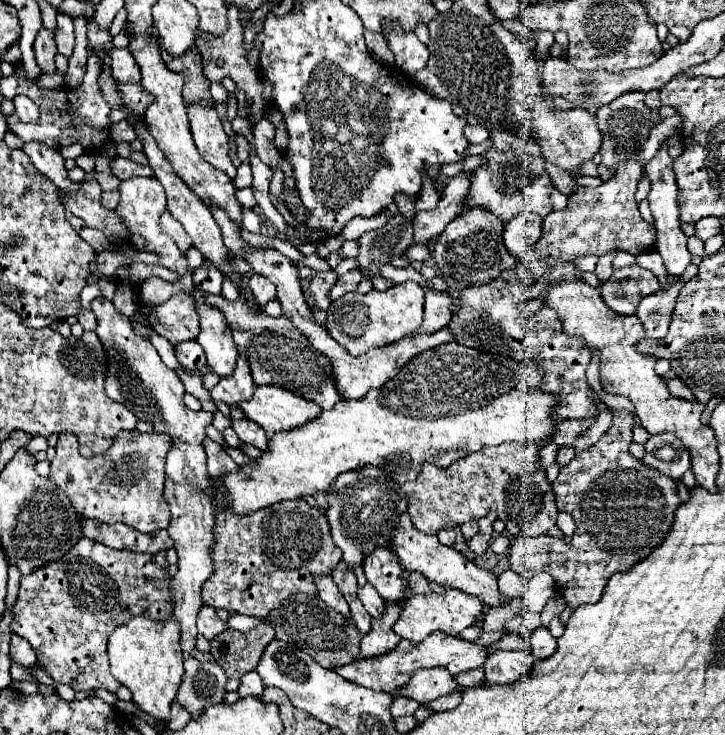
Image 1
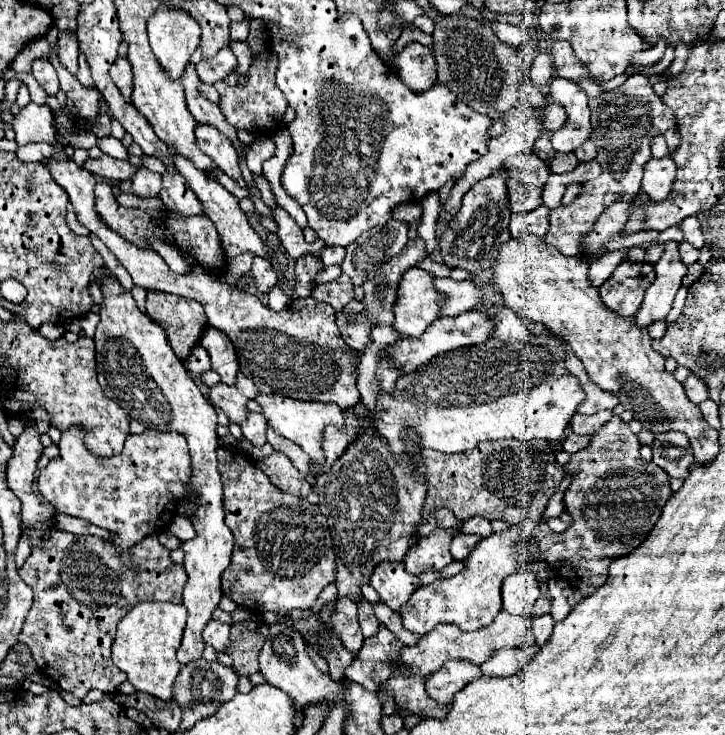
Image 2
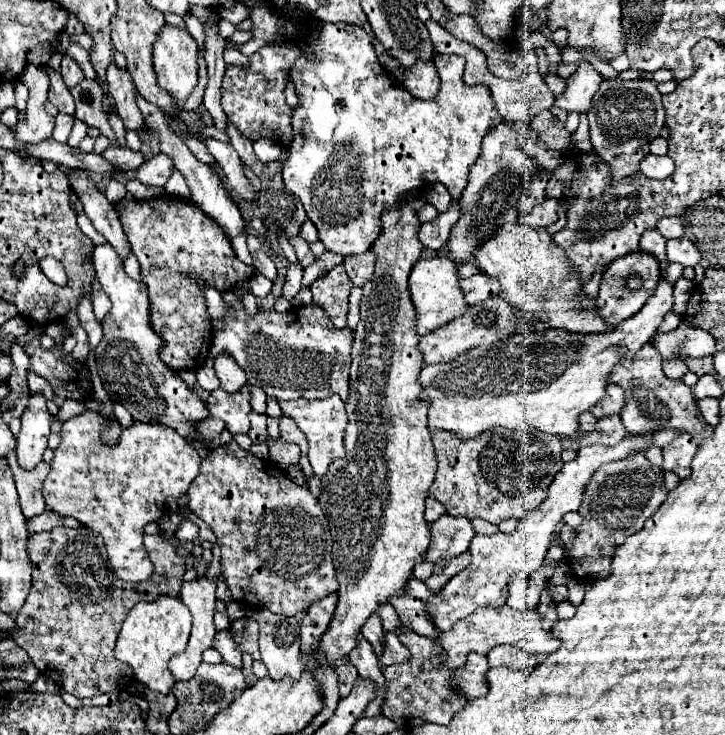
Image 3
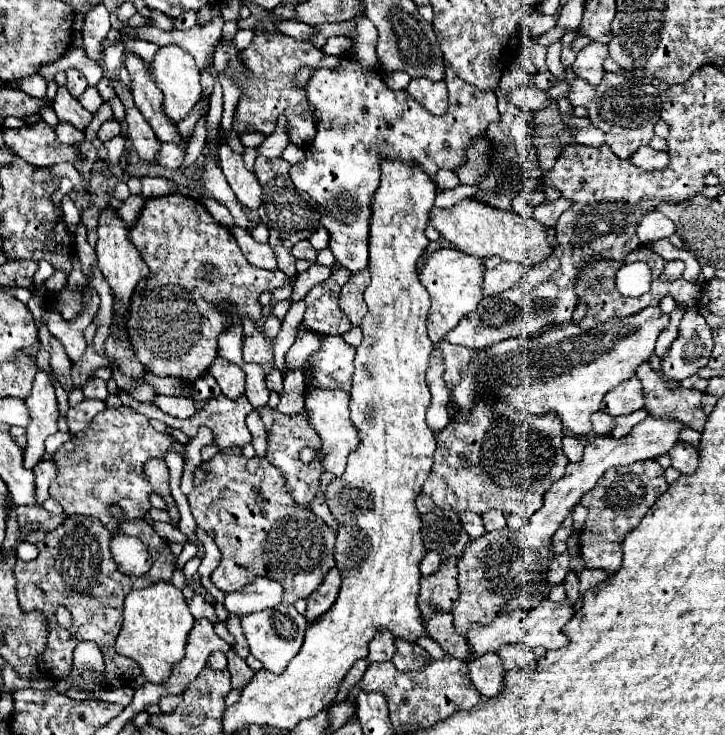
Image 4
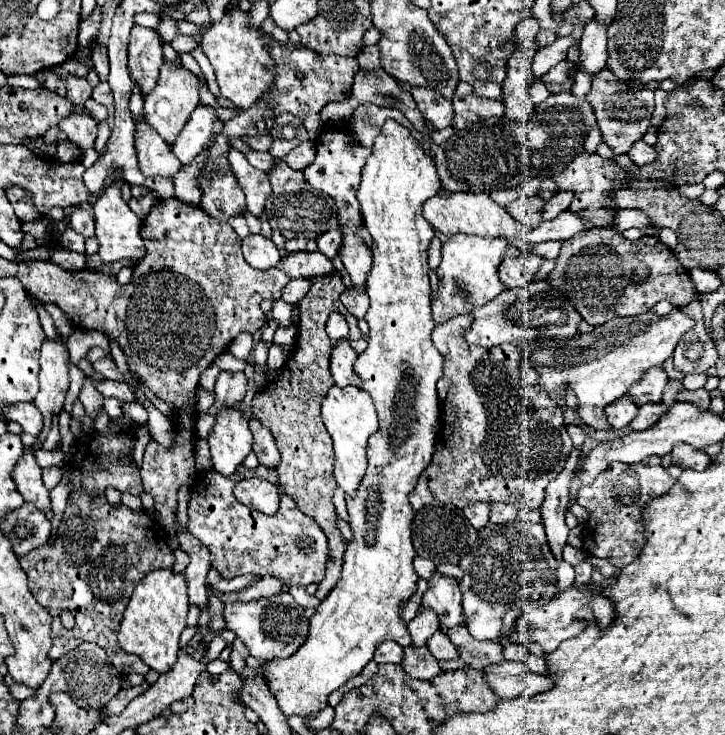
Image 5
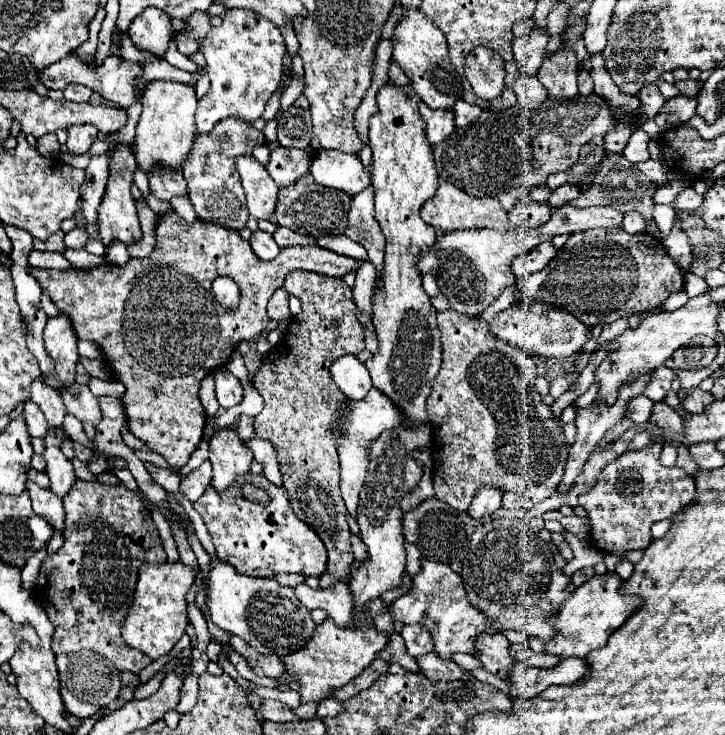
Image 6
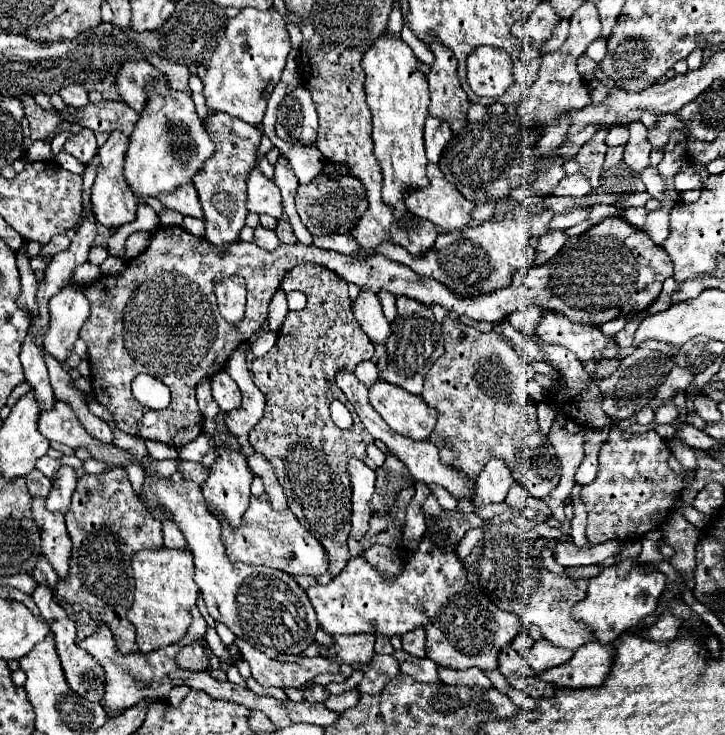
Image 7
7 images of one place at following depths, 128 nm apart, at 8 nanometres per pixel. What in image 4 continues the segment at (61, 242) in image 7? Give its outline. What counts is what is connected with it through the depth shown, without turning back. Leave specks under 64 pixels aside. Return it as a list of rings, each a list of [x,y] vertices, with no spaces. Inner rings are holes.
[[[96,204],[88,206],[88,208],[82,212],[82,222],[86,224],[86,228],[88,228],[88,230],[96,230],[98,220],[100,220],[100,214],[102,214],[102,208],[100,208],[100,206],[96,206]]]

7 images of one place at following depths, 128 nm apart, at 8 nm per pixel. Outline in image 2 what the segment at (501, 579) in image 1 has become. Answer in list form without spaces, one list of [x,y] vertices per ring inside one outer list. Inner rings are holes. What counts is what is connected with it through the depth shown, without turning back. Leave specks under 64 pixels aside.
[[[514,572],[502,582],[502,610],[508,614],[530,614],[540,588],[534,572]]]

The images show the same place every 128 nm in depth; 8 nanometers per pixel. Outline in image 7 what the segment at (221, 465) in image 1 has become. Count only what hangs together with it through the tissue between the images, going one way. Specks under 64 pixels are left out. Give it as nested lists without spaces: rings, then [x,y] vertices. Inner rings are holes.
[[[262,494],[260,498],[250,498],[250,506],[244,512],[242,522],[236,530],[222,516],[218,516],[218,520],[222,524],[222,542],[226,546],[226,556],[230,562],[272,566],[290,576],[320,576],[328,570],[328,556],[322,544],[296,520],[296,516],[290,510],[274,510],[268,494]]]

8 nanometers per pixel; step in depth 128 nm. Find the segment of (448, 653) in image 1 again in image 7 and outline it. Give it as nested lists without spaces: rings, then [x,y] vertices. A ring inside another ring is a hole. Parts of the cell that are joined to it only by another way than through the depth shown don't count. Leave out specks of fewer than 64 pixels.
[[[622,560],[604,568],[598,576],[588,580],[586,598],[574,604],[572,618],[584,622],[600,644],[610,644],[624,630],[636,628],[644,616],[656,610],[658,598],[666,590],[666,576],[656,568],[652,568],[648,574],[642,568],[644,566],[636,566],[634,560]]]

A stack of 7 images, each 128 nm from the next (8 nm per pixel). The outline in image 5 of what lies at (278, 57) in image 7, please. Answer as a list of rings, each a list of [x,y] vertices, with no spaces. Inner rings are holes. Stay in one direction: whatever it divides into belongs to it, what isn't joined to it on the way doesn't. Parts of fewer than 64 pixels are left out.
[[[238,8],[232,14],[226,14],[222,22],[214,24],[202,38],[202,52],[214,68],[222,96],[240,110],[250,108],[274,80],[274,64],[272,56],[264,48],[264,32],[260,28],[252,30],[248,26],[248,18],[250,16]],[[200,104],[192,112],[188,124],[180,130],[176,140],[170,144],[172,154],[182,164],[188,164],[190,160],[194,160],[202,152],[202,148],[210,142],[210,134],[212,134],[212,126],[214,126],[216,118],[218,118],[218,114],[210,106]]]

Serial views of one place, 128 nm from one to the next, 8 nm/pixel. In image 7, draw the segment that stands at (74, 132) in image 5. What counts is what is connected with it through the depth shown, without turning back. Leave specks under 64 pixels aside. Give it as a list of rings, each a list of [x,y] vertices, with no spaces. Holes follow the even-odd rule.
[[[84,128],[80,134],[72,136],[66,144],[64,144],[64,150],[68,154],[72,154],[74,158],[78,158],[80,162],[88,164],[88,160],[96,154],[98,146],[96,146],[96,138],[94,138],[94,132]]]

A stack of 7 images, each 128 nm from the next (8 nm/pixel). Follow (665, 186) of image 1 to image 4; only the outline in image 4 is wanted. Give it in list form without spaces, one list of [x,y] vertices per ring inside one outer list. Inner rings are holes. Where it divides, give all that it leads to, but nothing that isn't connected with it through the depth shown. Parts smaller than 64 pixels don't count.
[[[644,146],[638,148],[638,152],[630,158],[630,162],[642,170],[664,170],[670,160],[666,152],[656,152],[650,146]],[[648,306],[638,314],[626,316],[624,320],[608,320],[606,324],[594,326],[590,330],[582,330],[578,324],[568,324],[548,328],[540,336],[508,338],[494,346],[482,348],[476,352],[476,358],[472,358],[470,364],[464,368],[460,384],[452,388],[448,416],[452,422],[464,422],[468,420],[476,402],[492,398],[502,400],[506,406],[514,408],[522,416],[556,414],[572,436],[588,434],[592,430],[590,414],[594,414],[600,408],[600,402],[606,396],[606,392],[610,392],[616,384],[622,384],[628,378],[632,378],[636,368],[654,354],[654,344],[668,322],[670,318],[662,314],[658,306]]]

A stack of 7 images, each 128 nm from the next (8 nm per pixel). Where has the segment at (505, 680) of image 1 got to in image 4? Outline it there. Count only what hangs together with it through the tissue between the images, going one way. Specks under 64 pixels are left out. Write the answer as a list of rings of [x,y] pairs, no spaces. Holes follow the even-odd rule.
[[[506,644],[496,652],[502,660],[504,670],[520,668],[520,670],[534,670],[536,668],[536,656],[530,648],[520,644]]]

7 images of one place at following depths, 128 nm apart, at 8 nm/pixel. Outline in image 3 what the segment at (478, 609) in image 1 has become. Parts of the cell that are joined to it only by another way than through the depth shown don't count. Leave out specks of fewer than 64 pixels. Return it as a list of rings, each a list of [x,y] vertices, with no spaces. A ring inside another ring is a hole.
[[[652,432],[638,434],[638,436],[630,434],[616,446],[592,444],[592,446],[580,448],[576,458],[572,462],[566,462],[562,466],[560,474],[556,476],[556,480],[550,484],[548,498],[544,500],[544,504],[536,512],[522,518],[518,522],[518,528],[512,534],[502,534],[502,532],[496,532],[490,536],[476,534],[470,542],[470,554],[472,554],[470,566],[466,570],[458,572],[456,576],[452,576],[440,592],[432,594],[426,600],[426,612],[428,612],[428,618],[434,622],[434,626],[444,632],[444,630],[452,628],[452,624],[456,624],[456,620],[472,614],[480,606],[492,606],[492,608],[504,606],[506,590],[508,590],[506,584],[508,584],[510,576],[518,574],[522,570],[538,570],[542,566],[542,560],[552,544],[560,518],[564,514],[576,512],[580,508],[582,492],[584,492],[588,480],[592,478],[592,472],[596,472],[596,468],[600,468],[602,464],[630,456],[634,450],[644,450],[648,444],[652,444],[652,436],[654,436]]]

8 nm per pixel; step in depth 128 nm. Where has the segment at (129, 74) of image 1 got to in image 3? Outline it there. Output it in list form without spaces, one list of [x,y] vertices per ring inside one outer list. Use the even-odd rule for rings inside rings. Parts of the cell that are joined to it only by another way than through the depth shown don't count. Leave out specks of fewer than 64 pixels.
[[[112,62],[106,70],[106,78],[108,78],[108,92],[116,100],[118,116],[122,118],[124,128],[134,130],[134,132],[142,130],[144,128],[144,118],[142,118],[142,112],[136,104],[136,88],[134,88],[132,78],[128,76],[128,72],[118,68]]]

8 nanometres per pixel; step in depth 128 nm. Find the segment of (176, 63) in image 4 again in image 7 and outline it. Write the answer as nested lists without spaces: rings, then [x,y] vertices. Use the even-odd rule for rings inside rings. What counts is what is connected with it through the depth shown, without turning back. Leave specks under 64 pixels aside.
[[[170,90],[166,96],[148,98],[148,104],[140,112],[134,132],[130,134],[124,174],[138,202],[142,202],[142,196],[156,198],[160,192],[172,192],[176,186],[190,182],[212,152],[214,144],[194,110],[192,96]]]

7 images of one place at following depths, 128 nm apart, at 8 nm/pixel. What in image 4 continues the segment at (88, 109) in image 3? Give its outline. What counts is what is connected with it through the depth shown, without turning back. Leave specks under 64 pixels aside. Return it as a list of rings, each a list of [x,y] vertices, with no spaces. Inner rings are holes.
[[[117,136],[113,139],[104,143],[108,151],[107,163],[110,166],[115,166],[119,163],[120,156],[122,156],[124,151],[124,140],[123,138]]]

